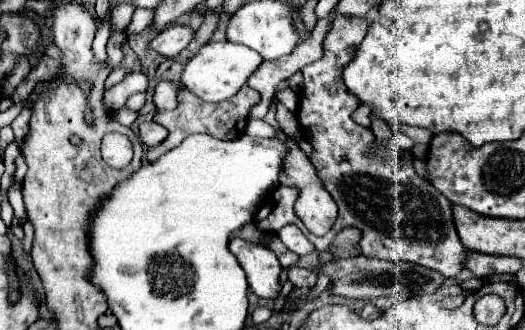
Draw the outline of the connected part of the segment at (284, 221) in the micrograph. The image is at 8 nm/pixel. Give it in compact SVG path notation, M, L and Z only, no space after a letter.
M337 17L323 43L323 57L303 69L305 87L301 93L299 123L305 131L305 137L313 145L311 161L315 173L339 207L333 229L323 237L311 235L293 213L293 203L299 195L299 189L283 185L279 185L271 193L271 199L259 209L255 223L265 233L277 233L281 227L293 223L319 251L327 251L333 237L343 227L357 227L363 231L359 247L365 257L417 263L439 271L445 277L457 277L467 261L467 249L461 245L455 231L451 201L435 191L427 179L421 179L415 173L409 157L393 157L385 161L363 155L365 149L373 145L373 133L351 119L351 113L359 107L359 101L347 91L341 71L353 59L351 55L355 55L365 33L365 19Z

